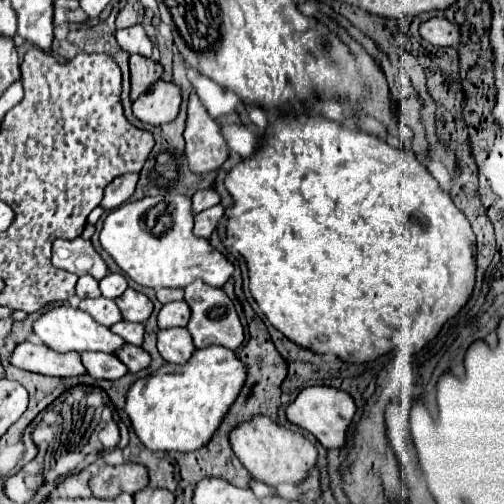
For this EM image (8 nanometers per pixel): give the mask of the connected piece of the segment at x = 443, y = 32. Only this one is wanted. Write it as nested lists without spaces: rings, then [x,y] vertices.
[[[432,17],[420,25],[420,35],[438,47],[456,47],[460,43],[460,29],[446,17]]]

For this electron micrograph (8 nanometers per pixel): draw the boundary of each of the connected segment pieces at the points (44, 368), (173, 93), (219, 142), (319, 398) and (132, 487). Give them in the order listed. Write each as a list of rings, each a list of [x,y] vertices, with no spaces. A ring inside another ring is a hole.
[[[30,341],[14,349],[10,363],[18,369],[50,377],[76,377],[86,373],[78,353],[56,353],[46,345],[34,345]]]
[[[158,81],[156,85],[152,85],[152,89],[142,93],[132,103],[132,111],[134,117],[140,119],[142,123],[164,125],[176,119],[180,111],[180,101],[182,101],[180,87],[176,83]]]
[[[194,91],[190,93],[184,139],[188,165],[194,173],[214,171],[230,157],[230,149],[220,133],[220,125],[210,117]]]
[[[306,387],[286,409],[288,421],[312,433],[326,449],[342,449],[346,445],[346,433],[348,433],[354,413],[356,413],[356,405],[352,397],[332,387]]]
[[[124,463],[118,467],[100,467],[100,473],[90,479],[92,493],[138,493],[148,485],[148,469],[140,463]]]

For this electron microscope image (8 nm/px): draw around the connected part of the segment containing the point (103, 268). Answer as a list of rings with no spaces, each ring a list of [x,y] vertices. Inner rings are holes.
[[[78,237],[72,241],[56,239],[52,247],[52,263],[58,269],[76,273],[76,275],[92,275],[98,281],[108,275],[108,265],[96,253],[90,241]]]

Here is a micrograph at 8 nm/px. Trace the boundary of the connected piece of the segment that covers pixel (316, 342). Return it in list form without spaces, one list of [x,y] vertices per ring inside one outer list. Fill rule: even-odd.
[[[300,115],[294,119],[278,119],[268,127],[266,143],[262,143],[256,155],[244,159],[230,171],[230,175],[226,177],[226,189],[234,199],[226,227],[228,239],[246,259],[250,293],[268,321],[296,345],[302,345],[320,355],[334,353],[348,363],[368,363],[396,349],[401,354],[416,354],[440,333],[450,317],[458,315],[460,309],[470,301],[476,281],[476,235],[472,233],[472,227],[460,213],[460,209],[454,209],[450,195],[440,189],[436,179],[424,165],[418,163],[412,151],[394,149],[384,139],[360,131],[348,131],[340,123],[328,121],[324,117]]]

